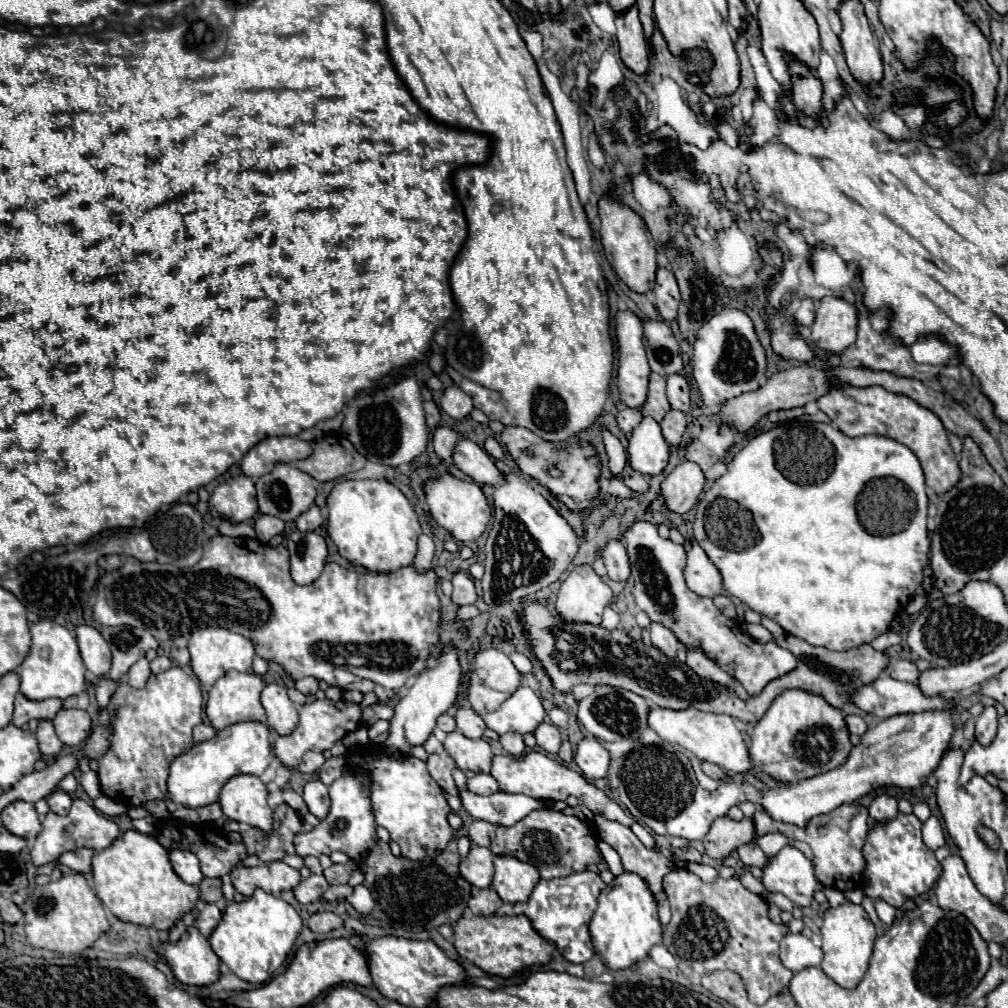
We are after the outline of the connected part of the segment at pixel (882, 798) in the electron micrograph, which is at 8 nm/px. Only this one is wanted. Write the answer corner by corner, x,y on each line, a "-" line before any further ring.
879,795
869,805
869,817
875,823
887,823
889,819
895,819
897,813
899,813
897,811
897,801
893,797
889,797
889,795

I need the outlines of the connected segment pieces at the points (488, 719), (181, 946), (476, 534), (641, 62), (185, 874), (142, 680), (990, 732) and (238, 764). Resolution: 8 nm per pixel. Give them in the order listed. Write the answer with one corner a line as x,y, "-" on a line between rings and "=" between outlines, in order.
519,687
505,703
501,703
497,711
483,717
485,725
499,735
505,735
509,731
519,735
533,733
543,719
543,703
529,687
=
191,927
191,933
185,931
177,945
161,943
161,949
181,983
207,987
219,979
221,961
211,949
209,939
203,937
197,927
=
441,473
439,477
427,479
423,483
423,493
425,493
425,503
429,507
429,515
431,515
433,523
447,529
455,539
467,543
467,541
475,541
483,535
483,531
491,519
491,509
489,509
487,497
483,495
483,491
477,483
457,479
451,473
=
637,7
627,9
625,13
617,15
617,41
619,41
619,55
627,69
637,75
649,73
649,55
645,49
643,27
637,15
=
173,849
169,851
169,861
173,871
189,885
199,885
203,879
203,873
199,869
199,859
187,851
187,849
=
143,657
143,659
139,659
139,661
129,669
129,673
127,673
127,683
129,683
131,687
135,687
135,689
141,689
141,687
147,683
149,675
151,675
149,661
=
985,707
985,711
975,719
975,739
981,745
989,745
997,735
997,711
995,707
=
235,723
217,733
215,739
203,741
179,755
171,763
167,779
167,799
189,809
199,809
219,801
221,787
235,775
261,775
273,761
269,729
263,723

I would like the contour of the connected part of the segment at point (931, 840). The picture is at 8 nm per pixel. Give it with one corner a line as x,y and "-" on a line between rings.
929,817
925,823
923,823
923,843
927,847
933,847
933,849
939,849
945,845
945,835
943,835
943,827
939,823
937,817

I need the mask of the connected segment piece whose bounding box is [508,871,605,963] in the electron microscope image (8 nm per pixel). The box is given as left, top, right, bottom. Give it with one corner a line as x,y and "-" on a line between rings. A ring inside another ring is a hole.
585,871
585,873
573,873
569,877
561,879
541,879
537,887
531,893
531,899
527,903
513,905
509,916
527,915
533,921
535,931
557,945
559,953
571,961
571,963
585,963
589,961
593,953
593,943
589,935
589,921
593,917
593,911
597,909
597,897
605,889
603,879
599,875

